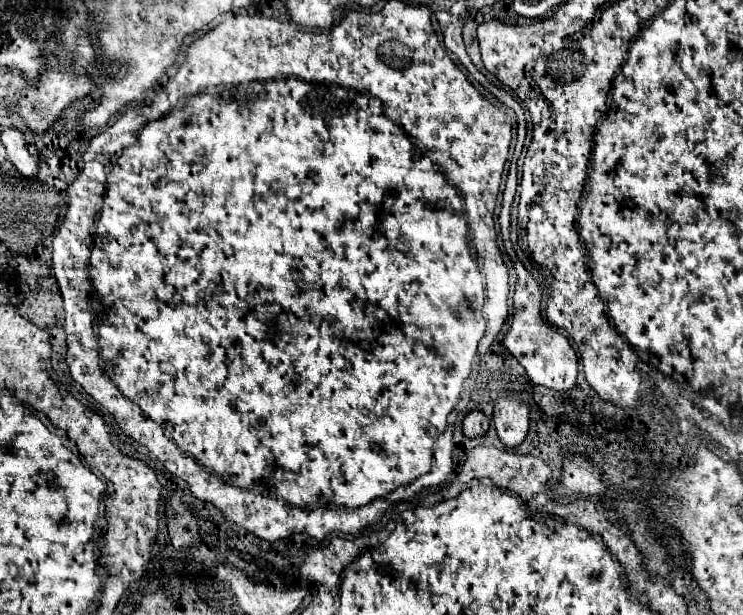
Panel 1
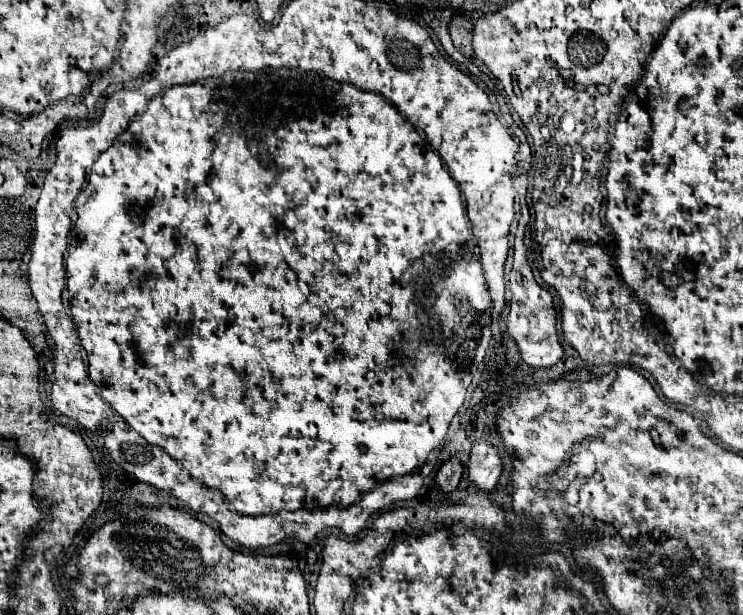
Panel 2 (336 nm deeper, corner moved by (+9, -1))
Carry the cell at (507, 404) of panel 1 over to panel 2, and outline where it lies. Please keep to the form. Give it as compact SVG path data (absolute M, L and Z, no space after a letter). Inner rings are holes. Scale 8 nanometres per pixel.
M478 442L472 446L468 476L480 490L492 490L502 474L502 456L490 442Z

